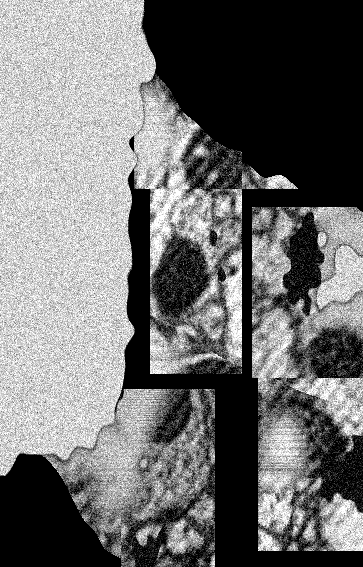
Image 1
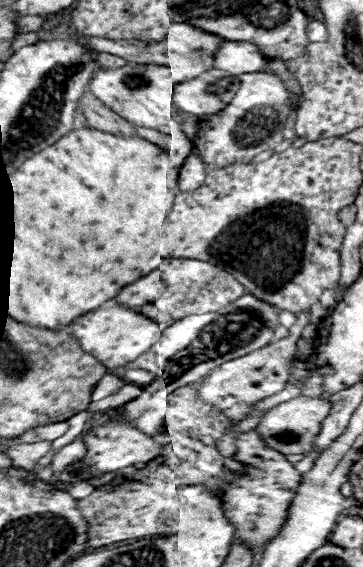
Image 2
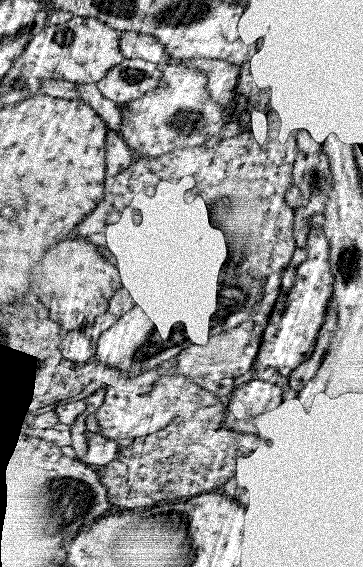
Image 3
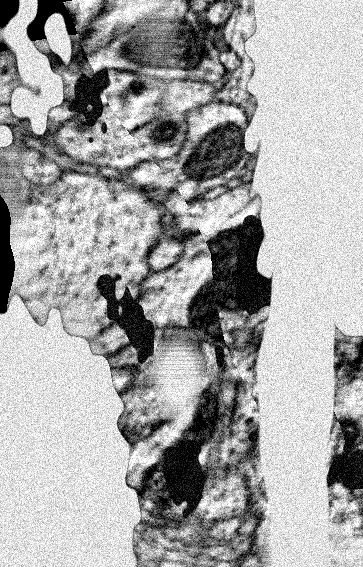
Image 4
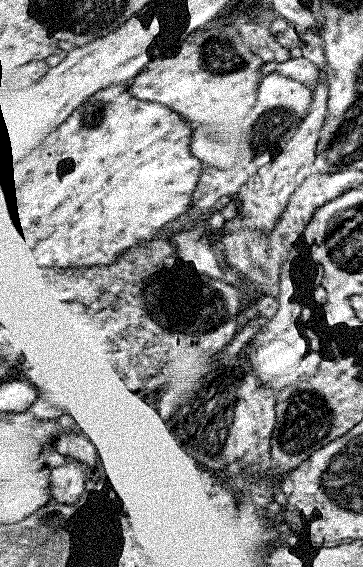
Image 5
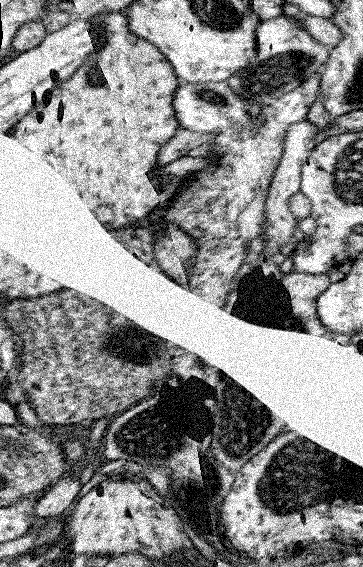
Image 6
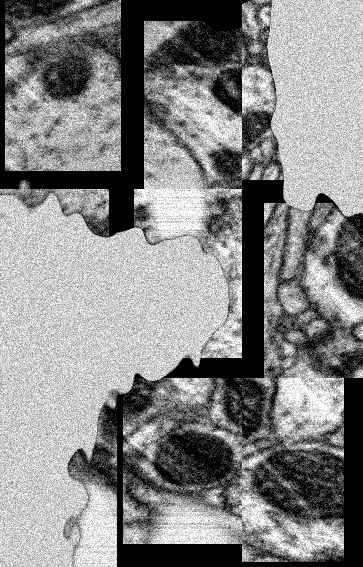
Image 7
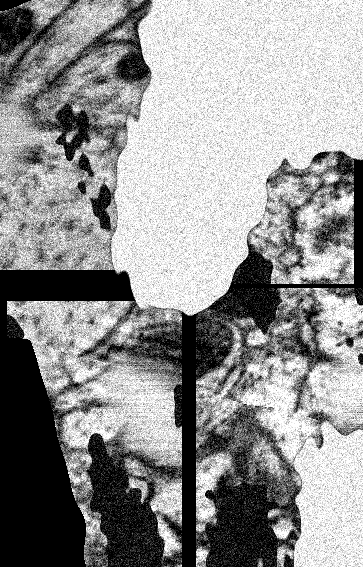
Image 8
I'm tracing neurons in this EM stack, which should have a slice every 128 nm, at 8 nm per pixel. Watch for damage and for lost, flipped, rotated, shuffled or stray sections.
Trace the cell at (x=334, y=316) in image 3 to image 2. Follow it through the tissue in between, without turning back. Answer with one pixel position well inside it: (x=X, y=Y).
(x=345, y=403)

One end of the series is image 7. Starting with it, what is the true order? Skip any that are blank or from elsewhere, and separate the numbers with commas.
7, 6, 5, 1, 8, 4, 2, 3

